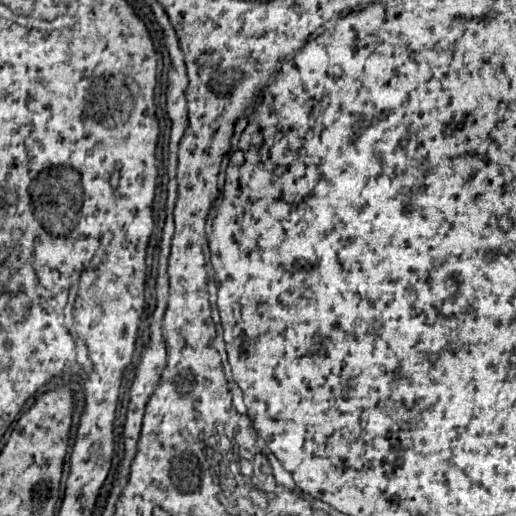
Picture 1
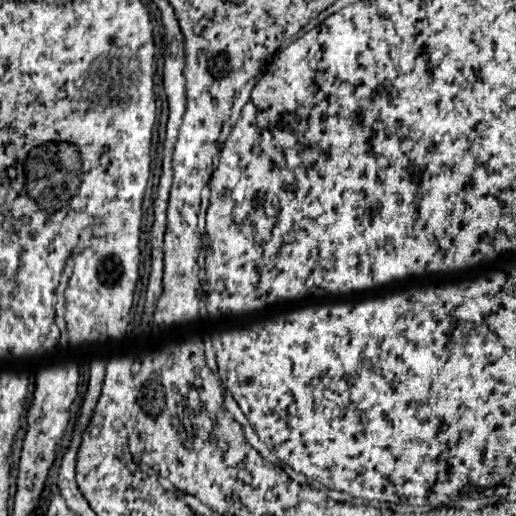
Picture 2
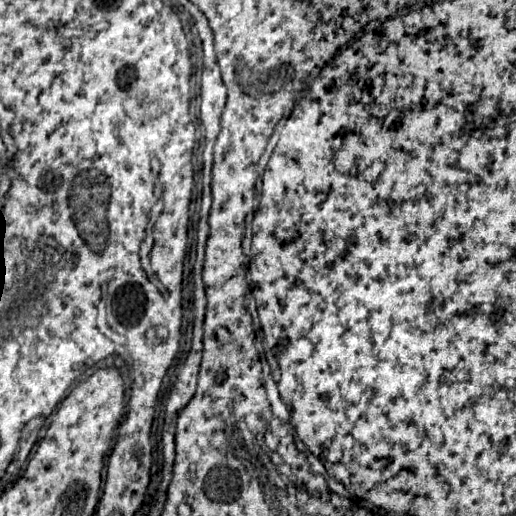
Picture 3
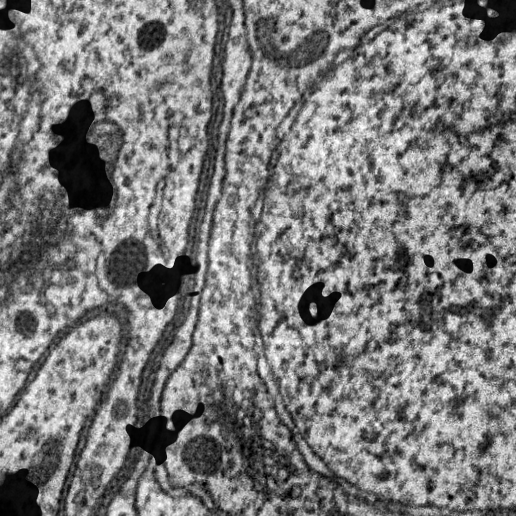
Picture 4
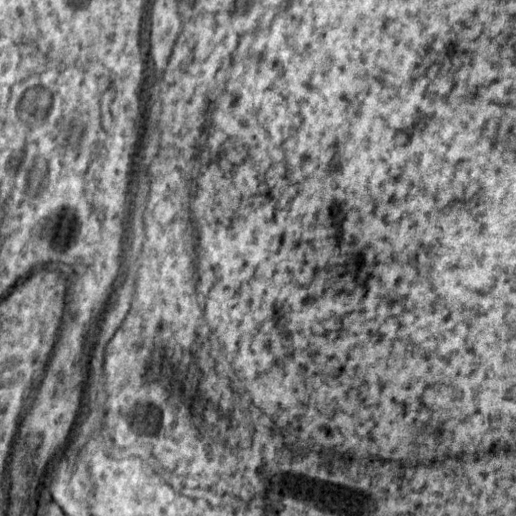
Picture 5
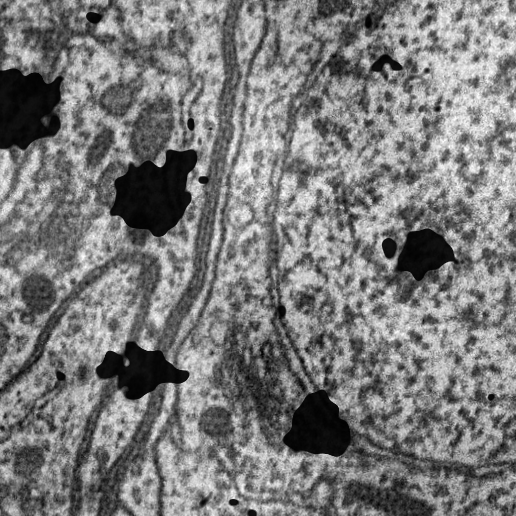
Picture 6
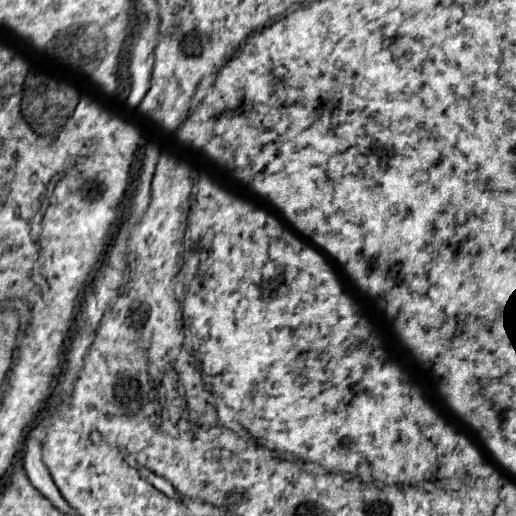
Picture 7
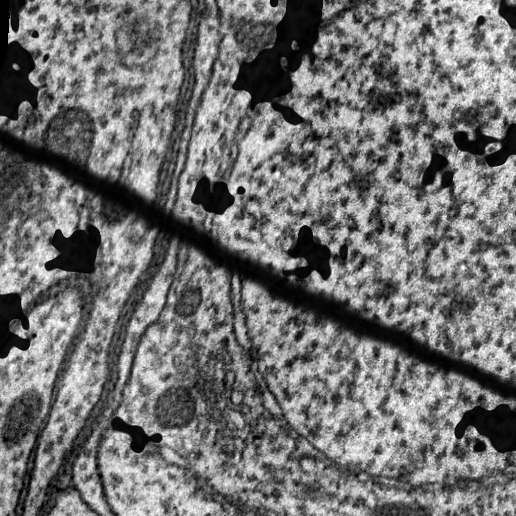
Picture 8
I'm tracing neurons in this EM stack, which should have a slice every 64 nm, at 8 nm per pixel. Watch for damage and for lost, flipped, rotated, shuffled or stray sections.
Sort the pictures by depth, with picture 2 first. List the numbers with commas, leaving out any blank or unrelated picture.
2, 7, 1, 8, 3, 4, 5, 6

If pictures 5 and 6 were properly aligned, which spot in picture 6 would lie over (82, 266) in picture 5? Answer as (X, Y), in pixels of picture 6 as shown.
(155, 266)

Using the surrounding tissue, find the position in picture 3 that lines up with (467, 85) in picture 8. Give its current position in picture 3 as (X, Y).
(474, 100)

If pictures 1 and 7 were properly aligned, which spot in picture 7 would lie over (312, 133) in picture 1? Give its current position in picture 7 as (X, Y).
(272, 111)

